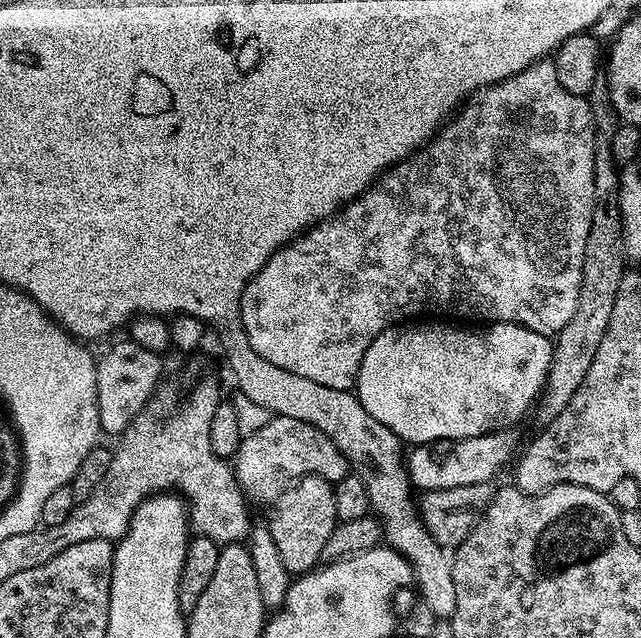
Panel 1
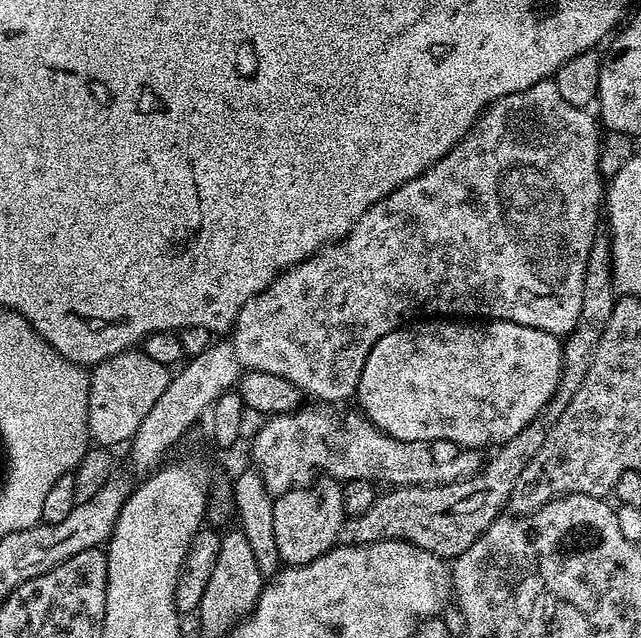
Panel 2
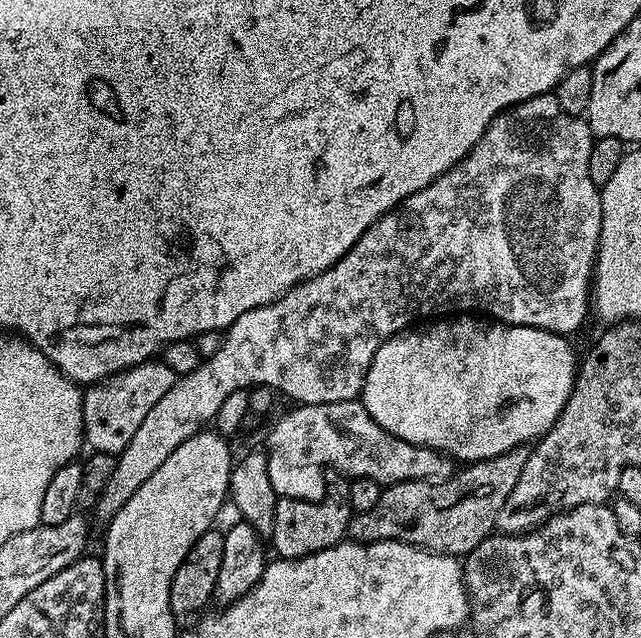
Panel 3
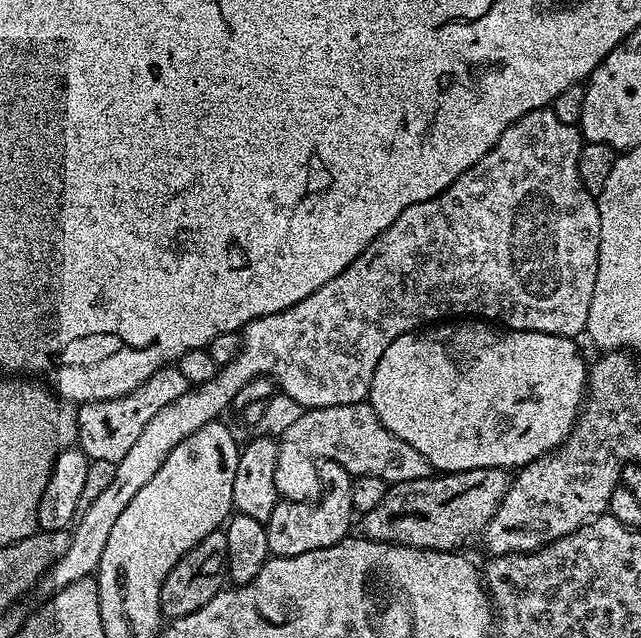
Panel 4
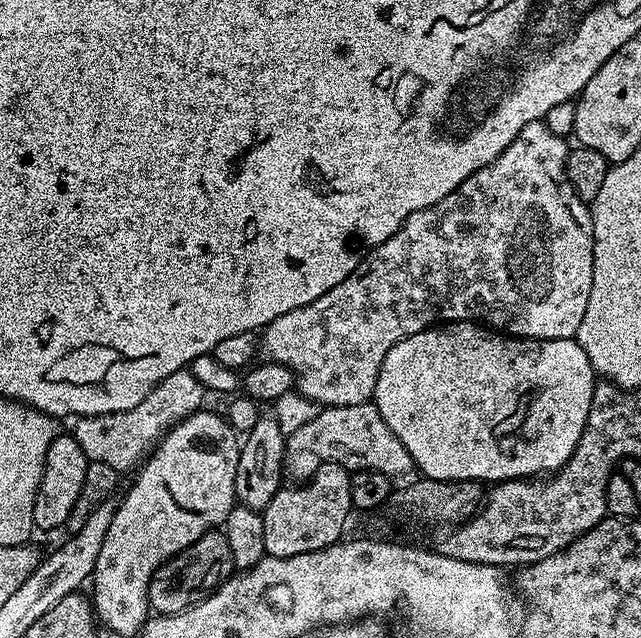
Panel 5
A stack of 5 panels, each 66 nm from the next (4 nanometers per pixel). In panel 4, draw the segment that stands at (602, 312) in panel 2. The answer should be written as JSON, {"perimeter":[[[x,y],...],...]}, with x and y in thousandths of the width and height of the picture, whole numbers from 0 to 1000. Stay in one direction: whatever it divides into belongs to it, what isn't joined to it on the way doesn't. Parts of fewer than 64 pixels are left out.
{"perimeter":[[[754,734],[752,737],[727,737],[725,740],[694,740],[691,743],[671,745],[665,749],[652,749],[646,755],[615,759],[602,768],[596,787],[590,787],[590,793],[583,793],[583,799],[569,803],[560,810],[559,821],[568,826],[566,839],[577,846],[587,846],[591,840],[601,840],[602,853],[626,853],[635,859],[669,859],[671,862],[683,862],[685,865],[710,865],[722,861],[722,853],[733,851],[741,840],[744,845],[754,835],[755,826],[764,818],[764,812],[771,812],[771,806],[777,799],[783,781],[789,781],[789,768],[796,760],[799,760],[799,746],[794,735],[789,734]]]}

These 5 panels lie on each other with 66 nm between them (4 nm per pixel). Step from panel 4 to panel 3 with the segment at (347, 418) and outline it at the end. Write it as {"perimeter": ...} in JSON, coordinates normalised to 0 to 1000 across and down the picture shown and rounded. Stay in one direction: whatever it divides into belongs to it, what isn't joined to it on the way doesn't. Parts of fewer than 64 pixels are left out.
{"perimeter":[[[560,625],[456,639],[426,668],[415,701],[423,760],[438,782],[498,785],[509,774],[505,737],[529,740],[538,749],[577,749],[594,762],[635,752],[685,755],[707,743],[700,716],[608,680],[577,655]]]}

